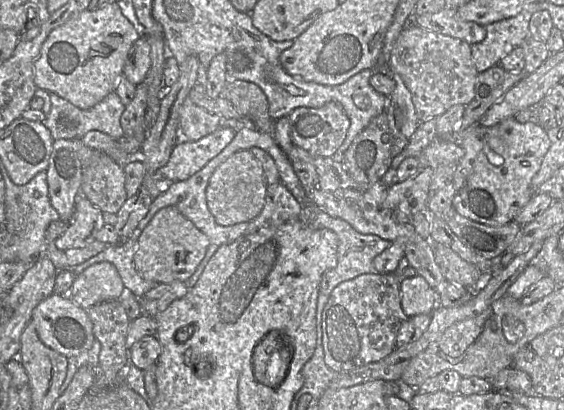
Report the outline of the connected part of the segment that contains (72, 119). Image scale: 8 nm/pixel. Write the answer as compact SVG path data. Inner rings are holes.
M49 92L51 99L51 111L44 123L50 130L52 137L56 139L67 138L81 139L87 132L98 130L108 134L114 139L121 138L124 133L120 124L120 117L125 109L120 98L115 92L110 92L102 101L89 109L81 109L76 107L70 101L62 98L54 92Z

